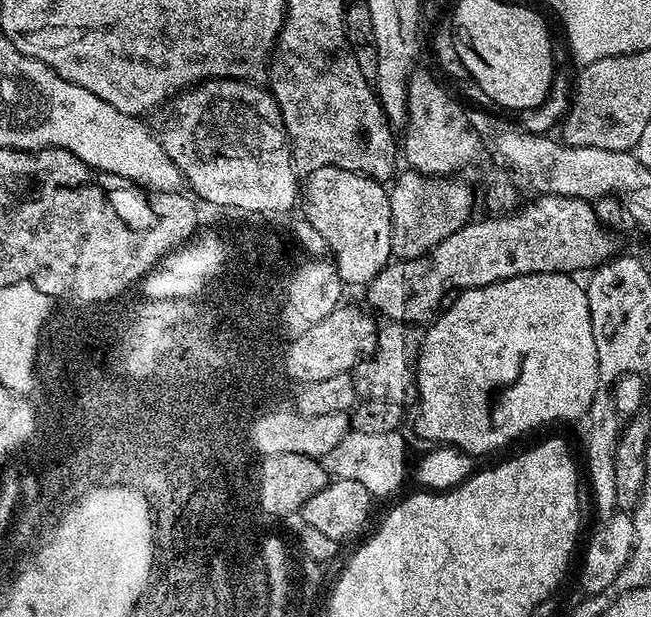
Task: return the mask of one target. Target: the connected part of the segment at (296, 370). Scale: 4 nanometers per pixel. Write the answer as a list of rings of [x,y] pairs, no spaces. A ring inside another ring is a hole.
[[[347,306],[335,308],[329,316],[322,318],[322,322],[307,325],[301,336],[296,334],[291,337],[294,346],[289,355],[290,371],[297,375],[297,385],[323,382],[326,378],[334,378],[334,374],[353,371],[358,361],[356,351],[372,335],[373,337],[377,335],[376,324],[372,321],[373,313],[361,308],[347,308]]]

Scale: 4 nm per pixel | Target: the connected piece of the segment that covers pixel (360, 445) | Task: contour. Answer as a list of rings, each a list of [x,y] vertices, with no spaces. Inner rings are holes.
[[[348,430],[343,435],[342,442],[338,442],[338,446],[329,447],[322,460],[329,477],[362,482],[373,498],[388,496],[403,486],[404,475],[407,472],[409,475],[410,466],[408,470],[408,444],[400,432],[366,434]]]

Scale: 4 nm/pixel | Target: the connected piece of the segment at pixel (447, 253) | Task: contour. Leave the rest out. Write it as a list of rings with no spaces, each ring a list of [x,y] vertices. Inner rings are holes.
[[[543,194],[537,195],[535,199],[533,204],[521,203],[515,210],[508,210],[503,214],[492,214],[496,216],[490,217],[489,220],[473,219],[454,234],[450,234],[450,238],[438,242],[438,246],[434,246],[418,258],[388,263],[366,285],[369,304],[367,307],[377,313],[380,311],[388,320],[397,320],[400,326],[406,326],[402,324],[424,326],[437,315],[438,309],[445,303],[444,295],[447,292],[455,293],[457,290],[466,288],[481,288],[499,280],[535,272],[576,274],[579,273],[579,268],[595,270],[617,255],[615,238],[600,225],[600,220],[592,209],[595,207],[589,201],[579,200],[576,196]]]

